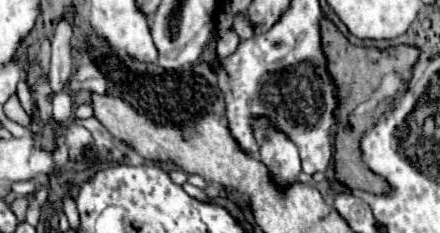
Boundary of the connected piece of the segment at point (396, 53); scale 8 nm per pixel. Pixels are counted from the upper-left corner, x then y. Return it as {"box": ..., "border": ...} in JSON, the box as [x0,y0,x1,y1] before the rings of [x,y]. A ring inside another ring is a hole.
{"box":[321,17,419,193],"border":[[[321,17],[321,45],[327,57],[327,67],[333,83],[337,83],[337,115],[335,115],[335,179],[349,189],[363,189],[369,193],[387,193],[389,185],[385,179],[375,175],[361,161],[359,141],[365,131],[369,131],[383,111],[389,111],[401,93],[407,89],[407,81],[411,79],[411,69],[417,61],[419,51],[415,47],[399,45],[385,51],[377,51],[373,47],[353,47],[339,33],[339,29],[325,17]],[[367,55],[369,55],[369,71],[367,71]]]}

